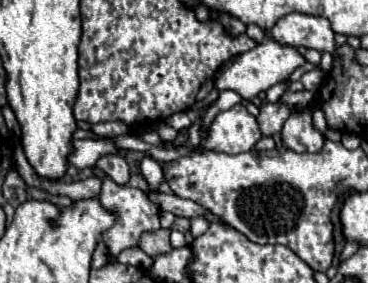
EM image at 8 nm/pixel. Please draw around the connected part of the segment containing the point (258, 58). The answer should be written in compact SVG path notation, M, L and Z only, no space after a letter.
M266 37L266 41L258 43L258 47L254 47L254 51L246 51L246 53L242 53L242 55L238 55L238 57L226 61L226 63L218 69L218 73L216 73L216 77L214 77L214 85L216 85L220 91L232 89L232 91L240 93L246 101L252 101L258 93L268 91L272 85L276 85L276 83L288 79L288 75L290 75L294 69L302 67L304 63L306 63L306 59L298 53L296 47L290 47L290 45L284 47L282 43L278 43L278 41L270 39L270 37Z

